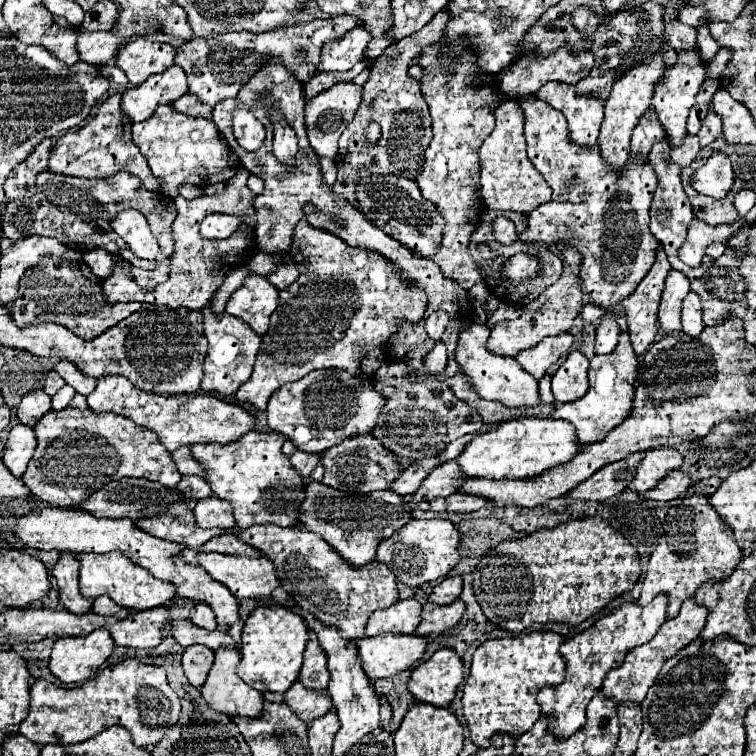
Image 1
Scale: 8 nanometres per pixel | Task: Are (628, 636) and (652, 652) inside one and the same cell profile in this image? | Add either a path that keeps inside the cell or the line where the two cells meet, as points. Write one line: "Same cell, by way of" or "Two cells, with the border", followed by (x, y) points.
Two cells, with the border (602, 684), (608, 672), (611, 672), (614, 668), (619, 668), (624, 663), (624, 658), (628, 655), (628, 652), (652, 640), (667, 619)

